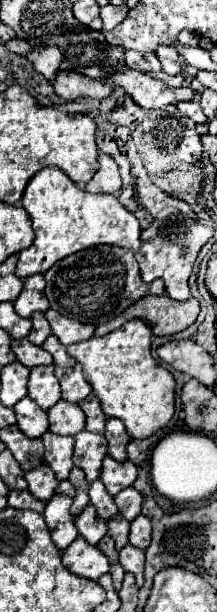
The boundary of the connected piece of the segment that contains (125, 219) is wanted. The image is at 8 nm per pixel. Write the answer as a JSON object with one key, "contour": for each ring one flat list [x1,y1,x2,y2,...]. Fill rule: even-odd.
{"contour":[[44,167,30,179,22,197,22,205,32,217,36,239,18,257,16,275,20,279,26,279,36,273,46,273,56,261,86,247,118,245,130,251,140,249,138,219,118,201,118,197,104,193,88,193,70,177,66,177,58,167]]}

